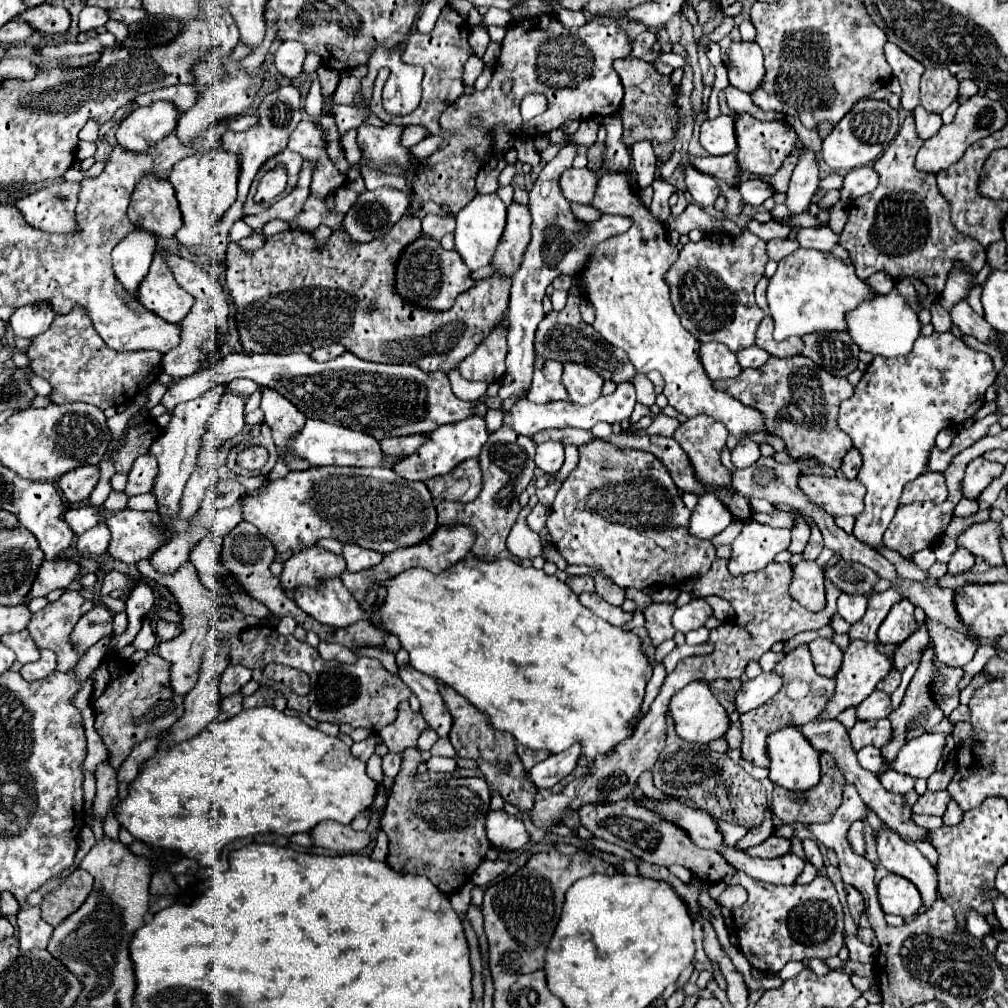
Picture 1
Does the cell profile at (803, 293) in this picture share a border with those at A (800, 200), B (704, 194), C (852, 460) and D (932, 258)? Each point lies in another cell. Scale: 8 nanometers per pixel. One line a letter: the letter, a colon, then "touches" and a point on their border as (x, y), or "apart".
A: apart
B: apart
C: apart
D: touches (855, 270)

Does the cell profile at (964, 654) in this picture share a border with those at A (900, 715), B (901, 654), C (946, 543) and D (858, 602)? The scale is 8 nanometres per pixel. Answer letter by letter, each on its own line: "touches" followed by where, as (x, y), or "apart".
A: touches (934, 650)
B: touches (928, 631)
C: apart
D: apart

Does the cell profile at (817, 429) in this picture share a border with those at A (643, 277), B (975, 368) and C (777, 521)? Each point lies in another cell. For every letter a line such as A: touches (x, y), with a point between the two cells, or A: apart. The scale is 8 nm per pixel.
A: touches (744, 404)
B: touches (838, 417)
C: apart

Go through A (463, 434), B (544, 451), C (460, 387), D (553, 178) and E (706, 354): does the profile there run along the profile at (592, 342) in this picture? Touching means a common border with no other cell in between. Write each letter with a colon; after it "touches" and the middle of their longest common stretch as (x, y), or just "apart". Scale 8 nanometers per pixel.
A: apart
B: apart
C: apart
D: touches (534, 335)
E: apart

